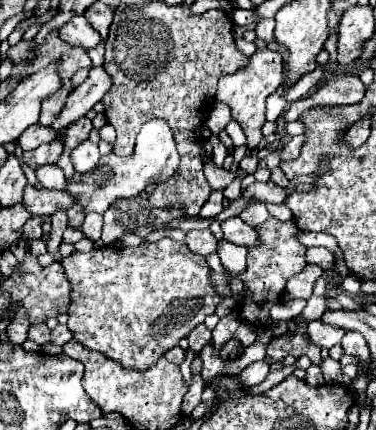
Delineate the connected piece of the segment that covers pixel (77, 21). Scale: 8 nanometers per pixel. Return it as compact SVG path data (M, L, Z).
M74 16L68 24L60 28L60 38L72 46L82 46L84 50L96 48L100 44L100 34L88 24L84 16Z

